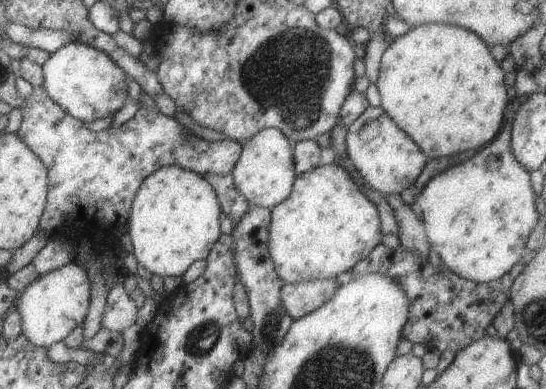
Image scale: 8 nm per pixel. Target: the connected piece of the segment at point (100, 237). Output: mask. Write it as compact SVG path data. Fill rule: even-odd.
M33 87L31 94L24 98L24 106L17 114L21 119L21 126L16 136L39 158L48 173L46 204L38 229L53 241L69 244L72 248L70 256L79 267L83 268L87 262L94 259L100 267L100 274L107 289L114 286L113 276L117 275L123 280L126 253L122 250L119 238L128 232L128 215L140 183L159 168L172 165L203 178L208 173L214 176L227 175L232 172L242 148L241 144L234 141L208 142L190 135L190 132L170 115L163 115L160 111L146 108L143 104L139 105L139 109L130 120L117 128L108 127L100 132L91 132L85 122L66 114L37 87ZM106 258L112 261L115 270L107 268Z

